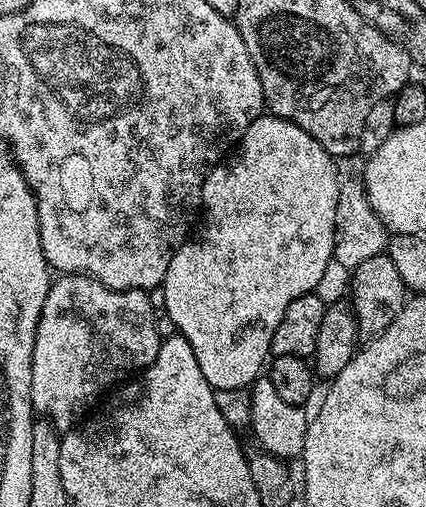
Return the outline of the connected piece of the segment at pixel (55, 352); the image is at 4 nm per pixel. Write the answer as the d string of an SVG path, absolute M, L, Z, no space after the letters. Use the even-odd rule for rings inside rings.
M59 274L57 278L51 282L48 289L48 297L44 297L44 305L40 313L40 321L36 325L36 341L32 349L32 401L35 412L39 416L45 417L58 428L59 432L65 433L75 426L83 418L82 414L113 385L117 379L125 377L129 371L145 372L146 368L152 365L152 361L156 361L156 353L160 349L163 336L158 335L158 327L154 324L154 307L150 304L151 296L145 291L117 291L108 285L104 285L100 281L96 281L91 275L68 275Z

